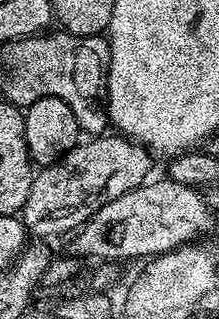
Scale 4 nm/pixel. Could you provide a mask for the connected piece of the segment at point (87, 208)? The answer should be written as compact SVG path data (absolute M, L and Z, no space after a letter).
M117 133L96 136L76 144L73 150L67 151L58 161L34 172L29 197L25 197L21 212L28 236L32 240L55 239L58 235L67 234L70 236L79 230L97 209L123 196L125 192L142 186L150 178L151 159L153 160L152 154L144 145Z

